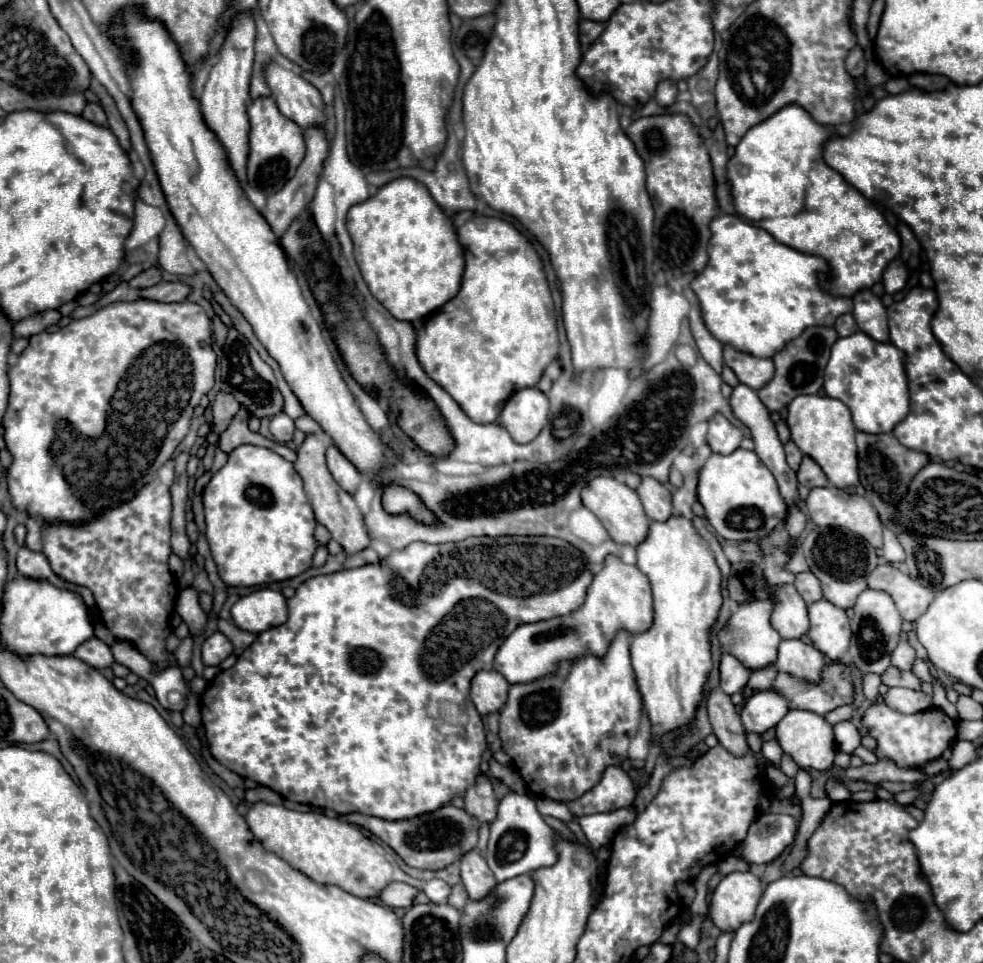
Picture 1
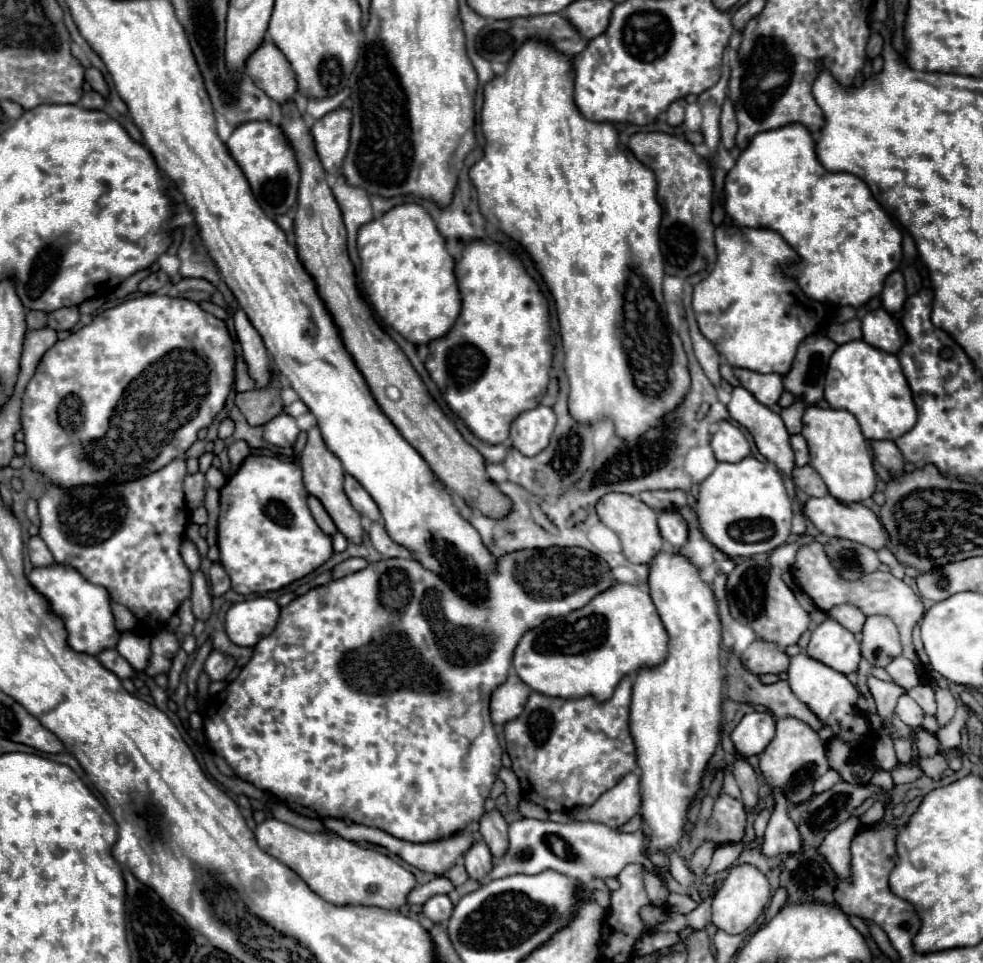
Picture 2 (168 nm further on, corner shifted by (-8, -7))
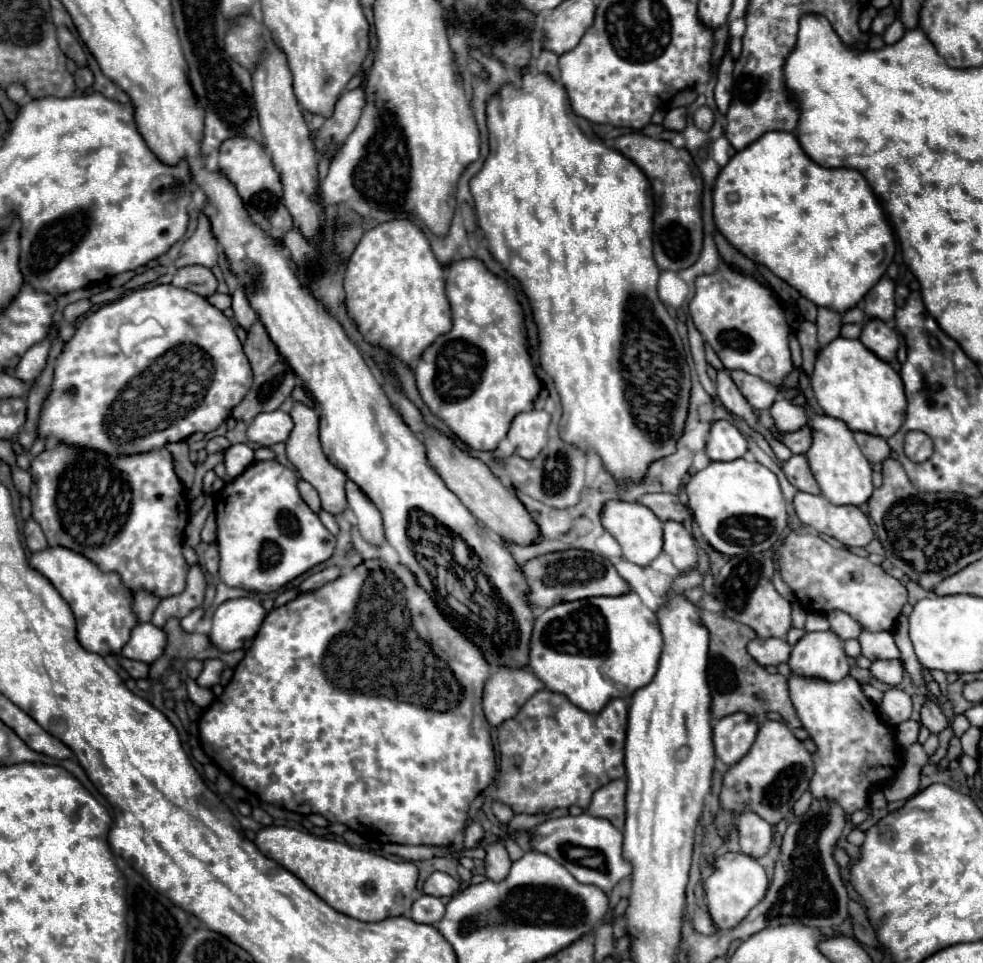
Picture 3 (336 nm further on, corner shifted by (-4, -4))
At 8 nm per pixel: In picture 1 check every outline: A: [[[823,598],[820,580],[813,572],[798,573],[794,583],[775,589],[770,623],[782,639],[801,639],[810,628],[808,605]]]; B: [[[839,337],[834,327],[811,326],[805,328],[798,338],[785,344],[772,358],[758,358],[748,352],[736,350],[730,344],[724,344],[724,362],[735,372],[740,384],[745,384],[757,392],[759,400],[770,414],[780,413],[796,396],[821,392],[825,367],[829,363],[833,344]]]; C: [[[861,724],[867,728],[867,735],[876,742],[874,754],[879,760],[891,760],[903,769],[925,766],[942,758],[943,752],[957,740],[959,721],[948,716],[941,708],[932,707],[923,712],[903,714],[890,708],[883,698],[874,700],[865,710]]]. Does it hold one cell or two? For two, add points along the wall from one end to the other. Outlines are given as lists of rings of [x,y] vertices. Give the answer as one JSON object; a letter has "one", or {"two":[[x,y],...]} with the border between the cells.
{"A":{"two":[[794,583],[794,588],[808,604]]},"B":{"two":[[772,358],[772,377],[756,391]]},"C":"one"}

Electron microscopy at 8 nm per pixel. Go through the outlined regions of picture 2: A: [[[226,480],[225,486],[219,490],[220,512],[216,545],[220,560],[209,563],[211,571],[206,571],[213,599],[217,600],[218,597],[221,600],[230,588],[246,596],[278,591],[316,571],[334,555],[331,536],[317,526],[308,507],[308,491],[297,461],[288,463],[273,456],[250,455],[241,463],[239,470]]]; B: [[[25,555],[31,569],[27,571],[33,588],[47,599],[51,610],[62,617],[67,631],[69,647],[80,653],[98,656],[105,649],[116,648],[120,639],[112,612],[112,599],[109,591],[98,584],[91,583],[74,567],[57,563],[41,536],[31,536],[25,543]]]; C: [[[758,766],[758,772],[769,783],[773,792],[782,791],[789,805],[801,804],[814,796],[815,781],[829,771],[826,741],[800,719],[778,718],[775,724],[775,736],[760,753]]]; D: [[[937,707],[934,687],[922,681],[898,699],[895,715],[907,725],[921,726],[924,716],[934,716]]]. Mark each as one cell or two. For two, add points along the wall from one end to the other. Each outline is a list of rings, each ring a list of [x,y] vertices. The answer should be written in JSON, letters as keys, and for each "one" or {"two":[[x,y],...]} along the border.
{"A":{"two":[[220,560],[219,562],[229,578],[231,587]]},"B":{"two":[[56,562],[46,566],[31,567]]},"C":"one","D":{"two":[[907,694],[920,706],[924,715]]}}

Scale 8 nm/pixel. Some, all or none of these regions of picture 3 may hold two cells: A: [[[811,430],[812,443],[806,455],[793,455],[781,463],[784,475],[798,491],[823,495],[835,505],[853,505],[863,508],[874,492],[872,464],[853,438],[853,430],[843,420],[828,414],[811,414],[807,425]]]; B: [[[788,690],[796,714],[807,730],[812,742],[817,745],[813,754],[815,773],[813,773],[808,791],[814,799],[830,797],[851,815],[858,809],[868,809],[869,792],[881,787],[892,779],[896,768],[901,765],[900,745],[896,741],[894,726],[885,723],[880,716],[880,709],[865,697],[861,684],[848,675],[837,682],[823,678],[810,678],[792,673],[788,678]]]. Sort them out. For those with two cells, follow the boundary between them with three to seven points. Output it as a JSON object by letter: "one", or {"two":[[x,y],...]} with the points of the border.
{"A":{"two":[[806,455],[810,472],[820,489],[820,494]]},"B":"one"}

